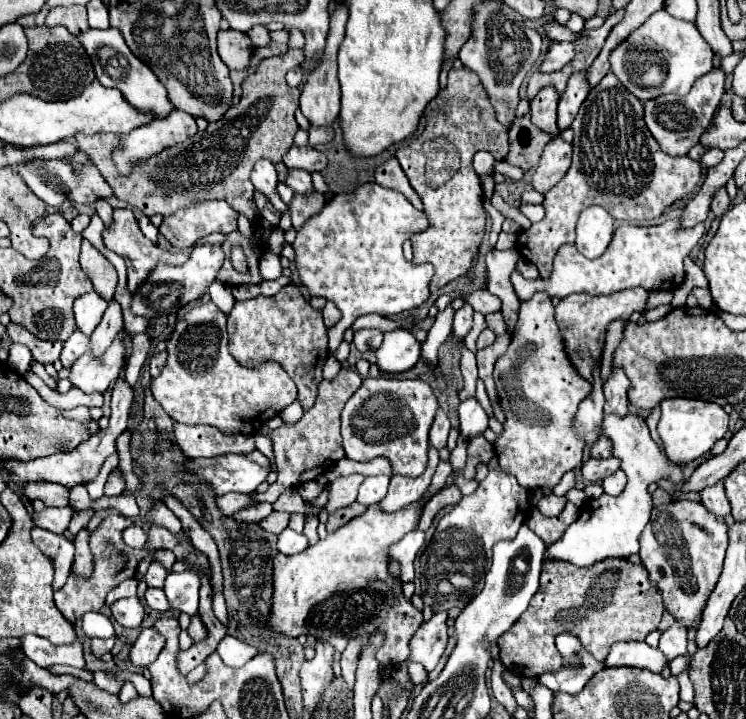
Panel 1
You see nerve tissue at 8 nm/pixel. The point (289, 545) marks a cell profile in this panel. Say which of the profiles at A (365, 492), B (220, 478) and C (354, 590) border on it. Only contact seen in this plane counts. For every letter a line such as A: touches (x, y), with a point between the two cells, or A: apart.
A: apart
B: apart
C: touches (293, 554)

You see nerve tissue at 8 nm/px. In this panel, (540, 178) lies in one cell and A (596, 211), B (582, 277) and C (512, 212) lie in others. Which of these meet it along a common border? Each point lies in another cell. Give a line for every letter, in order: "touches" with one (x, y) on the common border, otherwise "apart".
A: apart
B: apart
C: apart

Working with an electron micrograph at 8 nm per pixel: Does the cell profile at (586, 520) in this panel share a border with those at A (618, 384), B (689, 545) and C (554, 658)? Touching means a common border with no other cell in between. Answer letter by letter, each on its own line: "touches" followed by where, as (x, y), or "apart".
A: touches (617, 414)
B: touches (643, 529)
C: touches (585, 566)

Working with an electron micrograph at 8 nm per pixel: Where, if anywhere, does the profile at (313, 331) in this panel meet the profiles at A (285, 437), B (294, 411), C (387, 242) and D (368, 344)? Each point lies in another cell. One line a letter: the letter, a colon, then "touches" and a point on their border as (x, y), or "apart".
A: touches (315, 397)
B: touches (301, 403)
C: touches (328, 340)
D: apart

